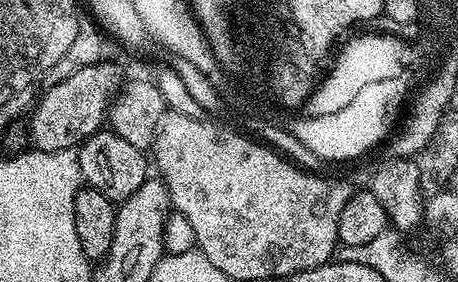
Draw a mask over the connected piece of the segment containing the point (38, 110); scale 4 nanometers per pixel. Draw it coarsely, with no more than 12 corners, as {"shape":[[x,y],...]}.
{"shape":[[107,59],[39,94],[31,148],[75,150],[122,88]]}

